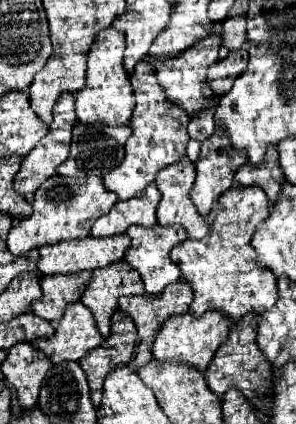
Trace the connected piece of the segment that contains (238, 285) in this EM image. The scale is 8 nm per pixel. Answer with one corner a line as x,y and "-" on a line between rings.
233,186
221,194
221,198
213,206
211,214
215,214
215,218
213,218
213,224
211,224
207,238
185,240
171,250
171,260
179,266
183,280
189,282
193,296
195,296
191,302
193,316
203,316
207,312
207,308
219,310
231,322
239,322
245,314
257,314
257,316
265,314
265,310
273,308
277,302
277,280
269,270
259,268
263,264
259,262
257,252
251,246
251,238
253,238
255,230
269,216
269,200
267,200
265,192
261,192
259,186

